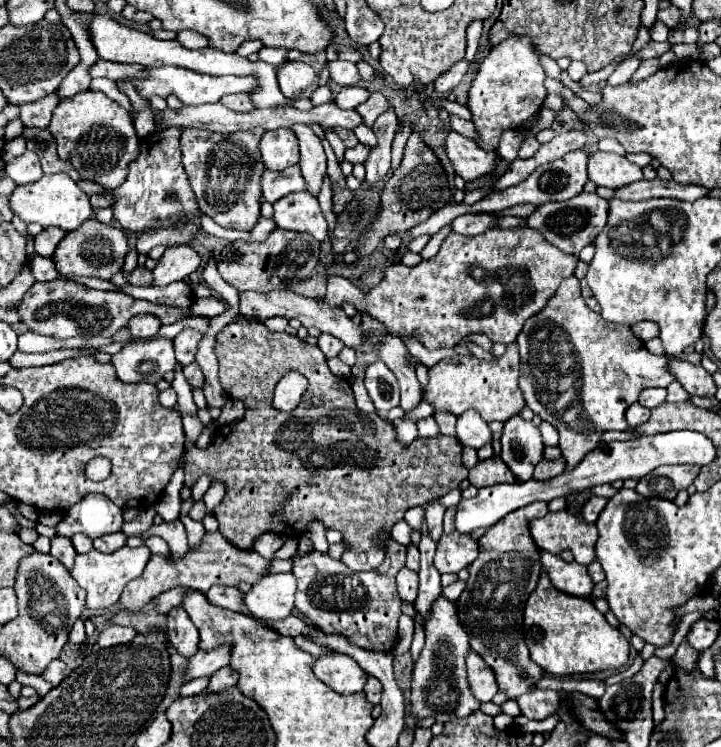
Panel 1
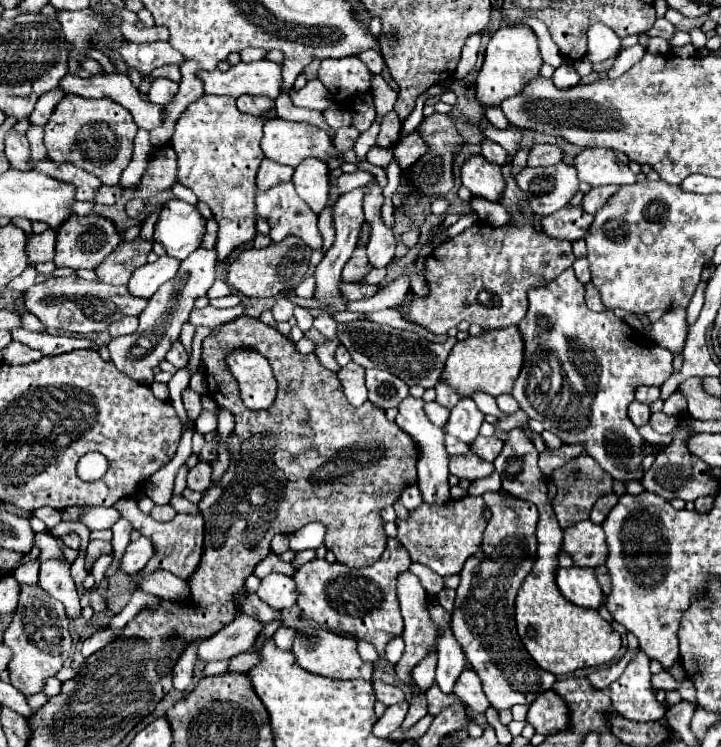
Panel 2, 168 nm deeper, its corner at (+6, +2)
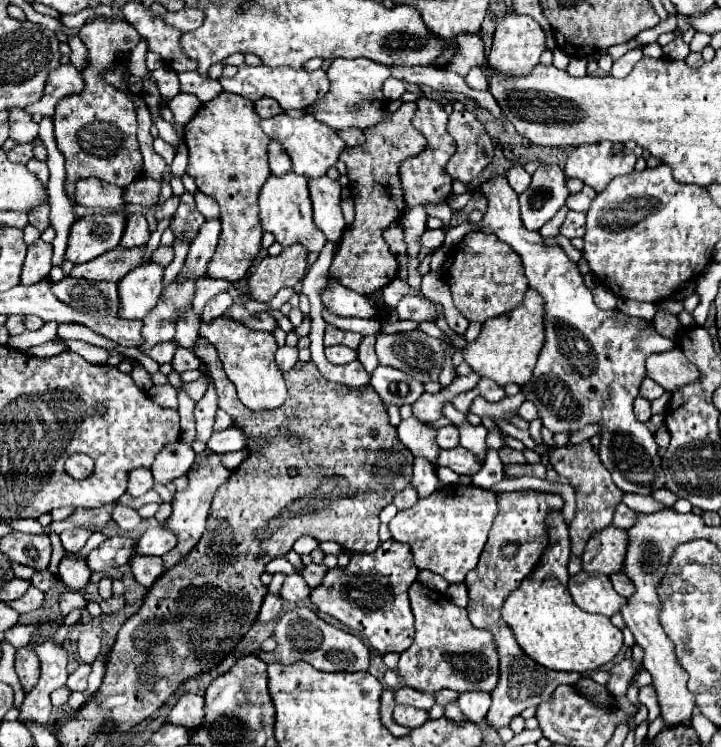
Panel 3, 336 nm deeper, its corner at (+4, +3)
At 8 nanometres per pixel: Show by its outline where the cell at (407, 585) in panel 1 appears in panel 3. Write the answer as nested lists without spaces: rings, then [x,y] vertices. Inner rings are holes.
[[[420,581],[408,589],[408,597],[416,621],[416,635],[414,643],[404,653],[400,653],[398,661],[398,675],[404,677],[406,685],[426,693],[436,693],[440,689],[454,689],[458,693],[492,693],[500,677],[494,635],[488,629],[476,629],[470,623],[466,609],[456,607],[444,595],[428,589]]]

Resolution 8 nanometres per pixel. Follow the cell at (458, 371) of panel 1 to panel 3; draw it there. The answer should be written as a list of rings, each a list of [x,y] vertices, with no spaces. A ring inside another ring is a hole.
[[[528,289],[524,301],[516,309],[500,317],[488,319],[482,325],[480,337],[474,343],[468,343],[468,347],[462,353],[464,361],[482,377],[494,379],[498,385],[506,383],[524,385],[532,379],[532,371],[542,345],[544,345],[544,299],[534,289]]]

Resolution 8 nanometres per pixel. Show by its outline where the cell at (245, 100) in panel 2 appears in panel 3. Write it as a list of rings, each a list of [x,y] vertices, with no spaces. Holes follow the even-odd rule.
[[[260,99],[260,101],[254,103],[254,107],[256,107],[256,113],[262,119],[270,119],[270,117],[282,113],[282,107],[276,101],[272,101],[272,99]]]

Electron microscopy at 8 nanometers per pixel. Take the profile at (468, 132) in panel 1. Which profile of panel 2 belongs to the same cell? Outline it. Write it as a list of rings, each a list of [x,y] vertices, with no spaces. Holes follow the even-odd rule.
[[[482,140],[480,150],[482,150],[482,156],[484,156],[488,162],[494,162],[494,164],[498,164],[498,166],[502,166],[502,162],[506,162],[506,150],[502,150],[502,146],[498,146],[498,144],[492,142],[492,140]]]

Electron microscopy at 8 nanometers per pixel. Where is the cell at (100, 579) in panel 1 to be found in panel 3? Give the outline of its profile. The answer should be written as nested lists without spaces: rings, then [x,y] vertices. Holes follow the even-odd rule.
[[[158,525],[158,527],[148,529],[140,537],[140,541],[136,545],[136,551],[142,553],[142,555],[158,555],[160,557],[174,547],[176,547],[176,535],[168,527]]]

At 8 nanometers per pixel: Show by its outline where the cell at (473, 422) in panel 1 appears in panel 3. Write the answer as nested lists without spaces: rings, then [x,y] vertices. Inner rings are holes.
[[[464,391],[464,393],[458,393],[458,395],[452,399],[452,405],[454,405],[458,411],[468,413],[468,407],[470,407],[470,403],[474,401],[474,397],[476,397],[476,391]]]

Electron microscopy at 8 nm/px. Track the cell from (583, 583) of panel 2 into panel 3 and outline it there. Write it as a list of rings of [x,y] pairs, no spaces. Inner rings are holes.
[[[580,571],[578,575],[570,577],[568,589],[574,603],[586,613],[612,617],[614,613],[620,613],[620,609],[626,605],[626,599],[614,591],[612,581],[600,573],[588,575]]]

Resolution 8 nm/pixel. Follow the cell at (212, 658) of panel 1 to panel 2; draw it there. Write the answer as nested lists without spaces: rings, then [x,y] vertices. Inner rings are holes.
[[[236,614],[236,618],[226,624],[220,632],[204,638],[198,646],[198,658],[204,662],[230,660],[236,654],[248,652],[258,638],[262,624],[256,618],[246,618],[246,614]]]

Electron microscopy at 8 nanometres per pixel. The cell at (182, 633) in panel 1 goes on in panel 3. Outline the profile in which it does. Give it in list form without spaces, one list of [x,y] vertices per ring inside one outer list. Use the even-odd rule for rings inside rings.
[[[184,693],[182,699],[176,703],[176,707],[168,713],[164,723],[182,725],[188,731],[196,731],[204,725],[204,697]]]

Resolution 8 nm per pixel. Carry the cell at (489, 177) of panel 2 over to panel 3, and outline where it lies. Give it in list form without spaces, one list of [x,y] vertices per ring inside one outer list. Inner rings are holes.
[[[496,177],[490,183],[484,183],[480,191],[488,197],[488,211],[484,219],[477,224],[463,223],[450,227],[446,231],[444,245],[455,246],[464,236],[473,231],[483,231],[484,233],[494,233],[500,241],[508,243],[522,259],[526,277],[530,281],[530,287],[536,289],[544,301],[546,301],[546,343],[544,349],[540,351],[534,377],[530,383],[522,387],[526,393],[526,399],[532,401],[538,407],[538,415],[544,423],[546,429],[552,433],[560,431],[578,431],[588,423],[598,423],[602,427],[600,437],[600,459],[606,465],[606,469],[612,473],[614,483],[624,491],[624,493],[638,493],[638,495],[652,495],[656,489],[666,487],[666,479],[662,473],[660,465],[660,455],[658,455],[658,443],[654,441],[654,435],[648,431],[644,423],[640,423],[634,415],[634,399],[638,395],[640,383],[646,377],[644,369],[644,357],[648,353],[658,353],[658,351],[668,351],[676,347],[676,343],[668,337],[662,337],[652,321],[640,319],[640,317],[630,317],[624,315],[622,311],[602,311],[600,307],[594,305],[590,289],[584,285],[582,275],[578,267],[568,259],[564,249],[560,245],[546,245],[540,233],[532,233],[524,229],[520,221],[520,209],[518,209],[518,195],[514,189],[508,185],[504,177]]]

